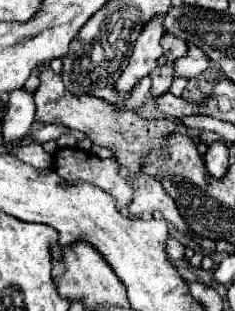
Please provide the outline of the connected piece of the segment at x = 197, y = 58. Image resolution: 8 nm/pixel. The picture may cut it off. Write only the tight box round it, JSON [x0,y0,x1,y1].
[174,44,209,79]

